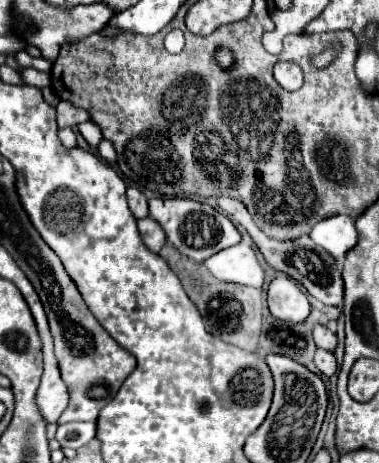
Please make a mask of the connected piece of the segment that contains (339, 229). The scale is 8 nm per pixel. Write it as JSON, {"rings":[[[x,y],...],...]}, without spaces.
{"rings":[[[345,214],[331,216],[331,218],[317,222],[309,236],[315,244],[319,244],[331,256],[335,256],[335,260],[339,264],[343,262],[345,254],[355,248],[357,240],[359,240],[355,220],[351,216],[345,216]]]}

